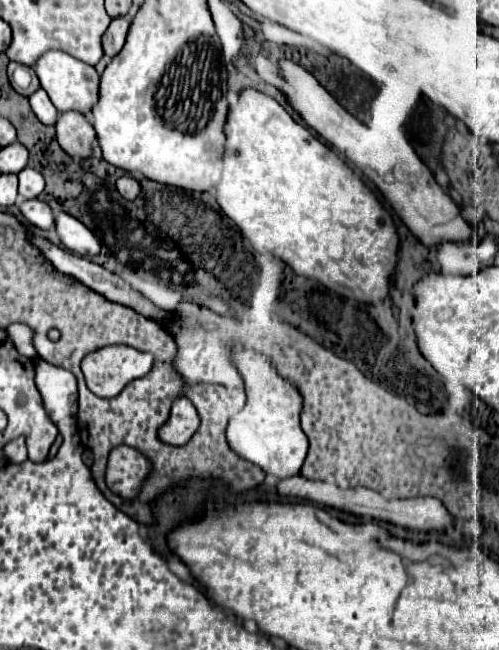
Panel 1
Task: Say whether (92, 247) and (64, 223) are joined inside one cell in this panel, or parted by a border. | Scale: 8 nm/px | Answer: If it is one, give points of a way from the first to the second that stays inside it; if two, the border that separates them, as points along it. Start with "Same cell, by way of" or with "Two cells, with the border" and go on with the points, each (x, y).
Same cell, by way of (80, 231)

